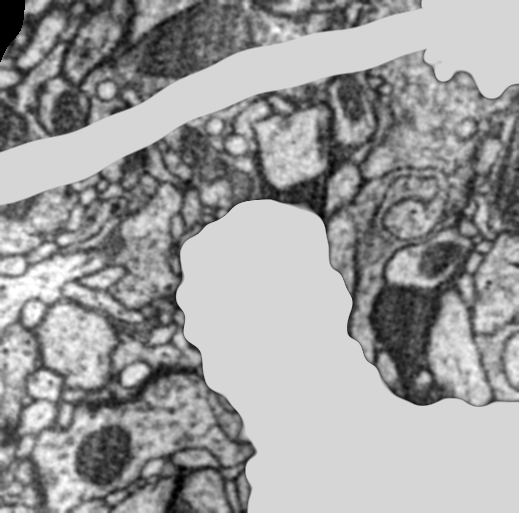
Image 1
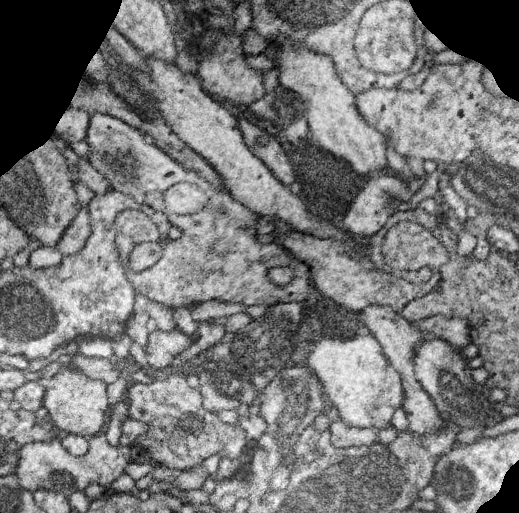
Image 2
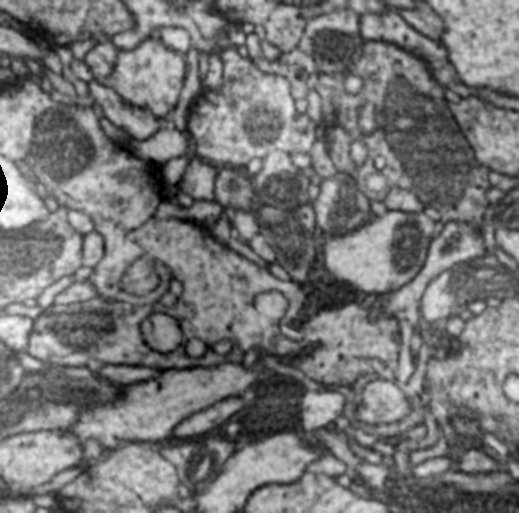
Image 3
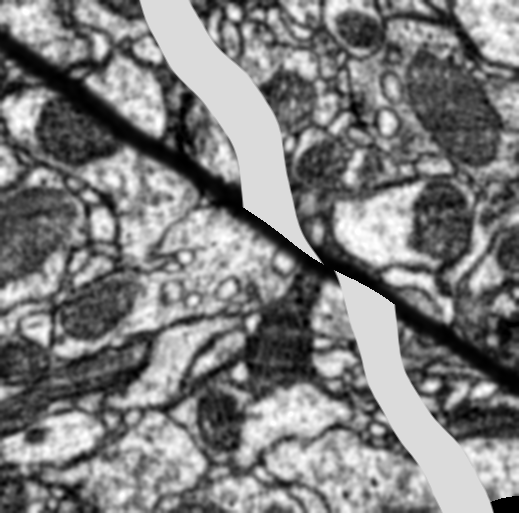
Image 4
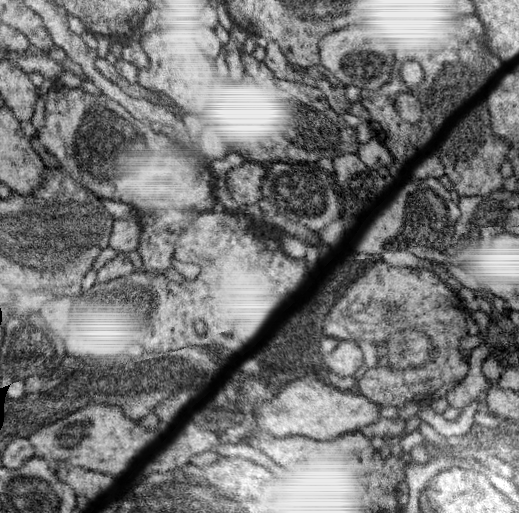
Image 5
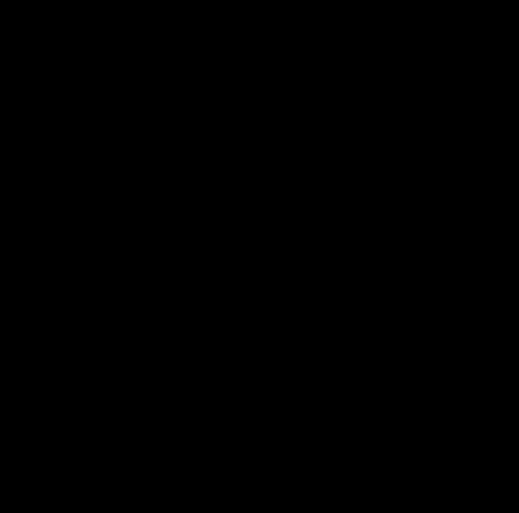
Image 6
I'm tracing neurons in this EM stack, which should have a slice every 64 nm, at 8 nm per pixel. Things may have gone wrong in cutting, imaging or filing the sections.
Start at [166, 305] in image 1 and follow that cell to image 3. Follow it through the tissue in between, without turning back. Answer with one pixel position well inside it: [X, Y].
[172, 173]

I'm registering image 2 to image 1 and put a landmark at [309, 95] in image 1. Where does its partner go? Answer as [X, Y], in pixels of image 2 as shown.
[418, 411]

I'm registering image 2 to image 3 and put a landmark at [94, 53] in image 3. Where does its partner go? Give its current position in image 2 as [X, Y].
[20, 398]

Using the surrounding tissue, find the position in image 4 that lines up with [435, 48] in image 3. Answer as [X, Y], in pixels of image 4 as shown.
[454, 27]

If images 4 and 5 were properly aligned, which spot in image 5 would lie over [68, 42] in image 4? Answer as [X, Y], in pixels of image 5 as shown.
[139, 6]

